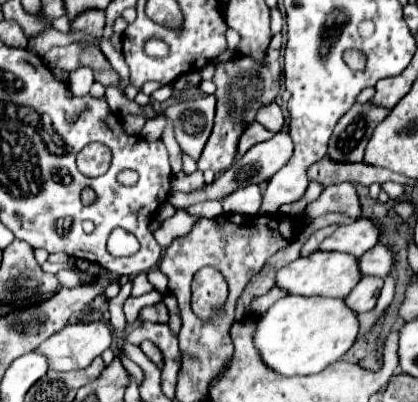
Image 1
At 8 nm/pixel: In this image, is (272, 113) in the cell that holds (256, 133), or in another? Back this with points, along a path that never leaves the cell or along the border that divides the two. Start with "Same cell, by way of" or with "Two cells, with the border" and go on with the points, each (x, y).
Two cells, with the border (256, 121), (259, 122), (259, 124), (265, 126), (266, 129), (269, 129), (271, 130), (271, 132), (274, 133)

